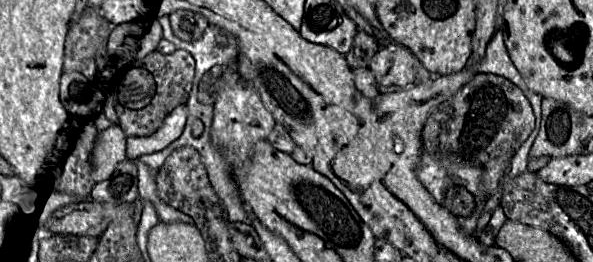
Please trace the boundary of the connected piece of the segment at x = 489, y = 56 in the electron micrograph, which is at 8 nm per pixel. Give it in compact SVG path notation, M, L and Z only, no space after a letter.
M501 28L495 31L486 47L483 60L477 67L477 72L492 73L504 77L514 83L525 95L535 116L535 126L540 127L541 100L543 97L528 88L519 71L512 63L503 38Z

